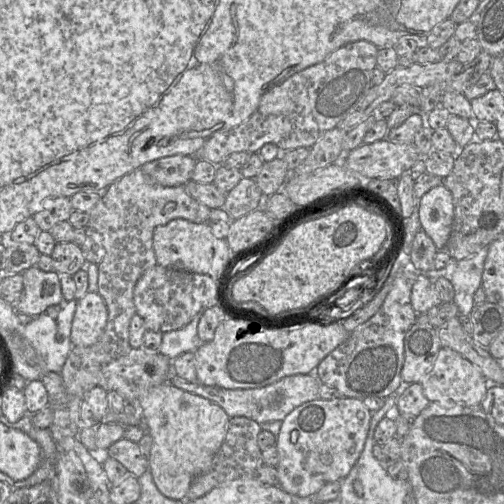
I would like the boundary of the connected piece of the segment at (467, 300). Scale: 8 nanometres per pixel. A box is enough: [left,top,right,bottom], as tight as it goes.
[424,247,488,316]

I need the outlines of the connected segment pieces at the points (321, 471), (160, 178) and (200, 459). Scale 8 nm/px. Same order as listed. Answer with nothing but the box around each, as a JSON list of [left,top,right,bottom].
[[276,398,372,497],[140,156,197,186],[138,383,230,500]]

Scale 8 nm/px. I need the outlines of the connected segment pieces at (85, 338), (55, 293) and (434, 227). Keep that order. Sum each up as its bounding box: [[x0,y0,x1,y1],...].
[[70,292,108,347],[14,267,64,316],[419,184,453,250]]

